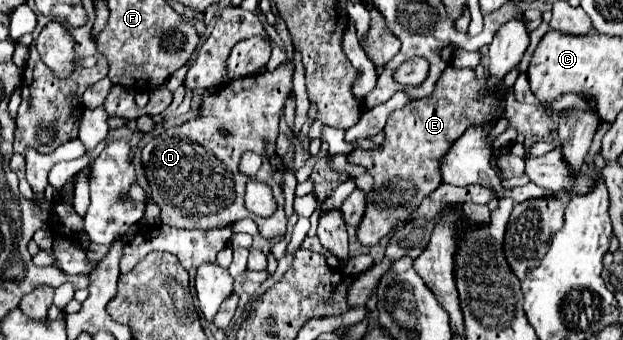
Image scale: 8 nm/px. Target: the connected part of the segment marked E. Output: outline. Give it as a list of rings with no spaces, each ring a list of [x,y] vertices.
[[[447,66],[445,72],[439,76],[433,94],[421,100],[413,100],[401,110],[395,110],[385,124],[385,142],[377,150],[353,150],[349,160],[353,164],[361,164],[367,172],[375,178],[375,190],[367,194],[367,210],[357,228],[357,238],[361,244],[371,246],[377,244],[383,236],[387,236],[395,226],[405,222],[421,204],[425,196],[429,196],[441,184],[441,158],[449,152],[453,142],[467,132],[471,126],[491,124],[495,126],[505,114],[505,98],[497,92],[497,88],[489,90],[485,78],[477,78],[475,70],[471,68],[455,68]]]

